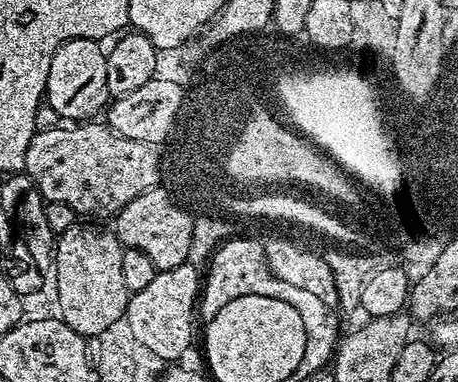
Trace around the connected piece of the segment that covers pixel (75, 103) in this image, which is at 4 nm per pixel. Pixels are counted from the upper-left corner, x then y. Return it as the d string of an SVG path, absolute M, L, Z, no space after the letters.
M88 37L69 39L57 47L53 55L53 63L49 63L49 79L47 80L46 104L59 117L68 117L71 123L83 123L104 112L109 105L107 84L109 83L109 67L107 66L108 50L102 49L99 41Z

